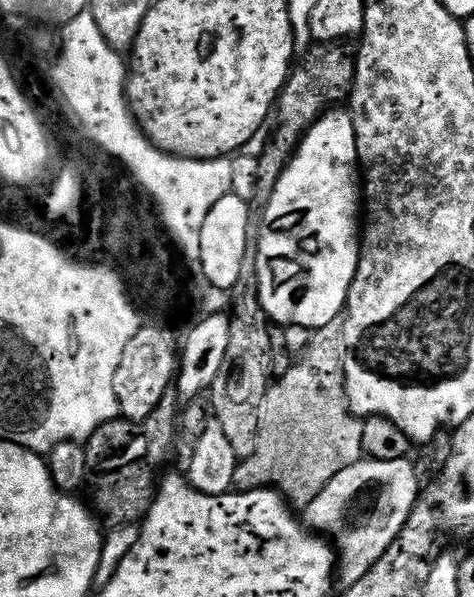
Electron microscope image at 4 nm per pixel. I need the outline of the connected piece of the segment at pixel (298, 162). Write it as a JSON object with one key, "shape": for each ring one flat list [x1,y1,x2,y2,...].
{"shape":[[345,108,327,110,305,134,283,176,279,176,279,184,275,184,267,212,259,219,261,234,256,235,259,248,257,287,261,306,270,323,281,328,302,326,305,330,316,332,331,324,331,320,342,317,361,255,359,219,362,214,363,190,359,185,353,115]]}

